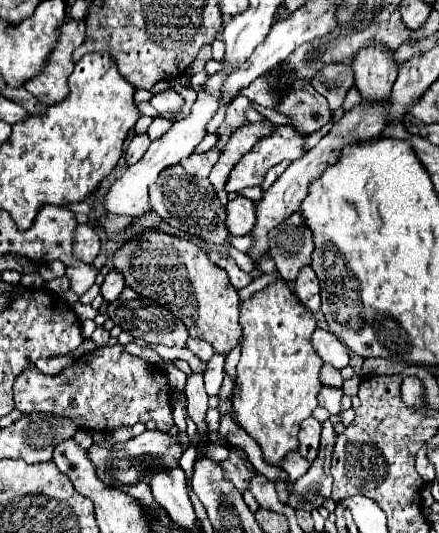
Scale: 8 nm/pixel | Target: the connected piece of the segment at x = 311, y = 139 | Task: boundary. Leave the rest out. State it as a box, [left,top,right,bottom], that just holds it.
[305,112,335,151]

